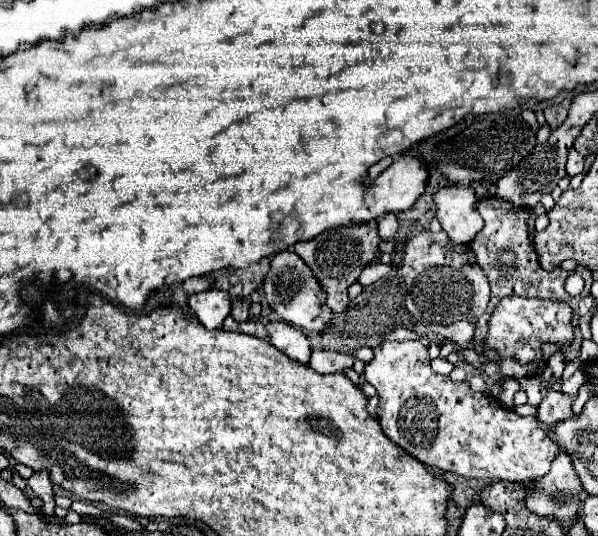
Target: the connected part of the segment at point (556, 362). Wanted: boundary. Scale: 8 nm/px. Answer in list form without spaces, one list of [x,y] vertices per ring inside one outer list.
[[[556,352],[556,354],[550,356],[550,360],[548,360],[548,368],[552,370],[552,380],[546,382],[546,388],[548,388],[548,390],[562,378],[564,366],[566,366],[566,364],[564,364],[564,354],[562,354],[562,352]]]

